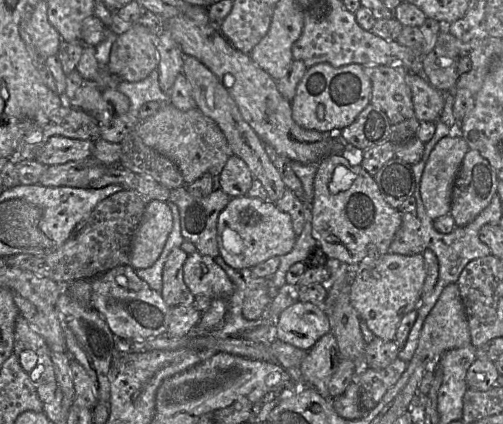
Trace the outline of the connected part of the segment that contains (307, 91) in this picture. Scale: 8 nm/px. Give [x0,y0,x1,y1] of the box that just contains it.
[290,63,372,136]

